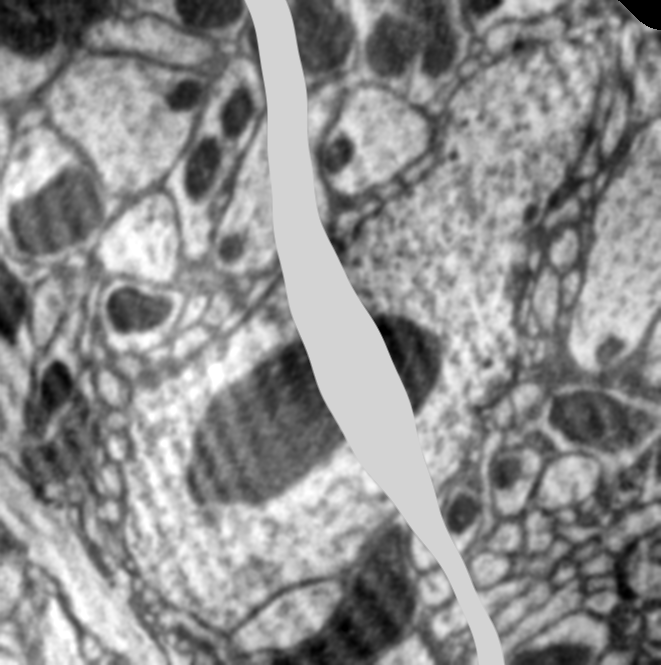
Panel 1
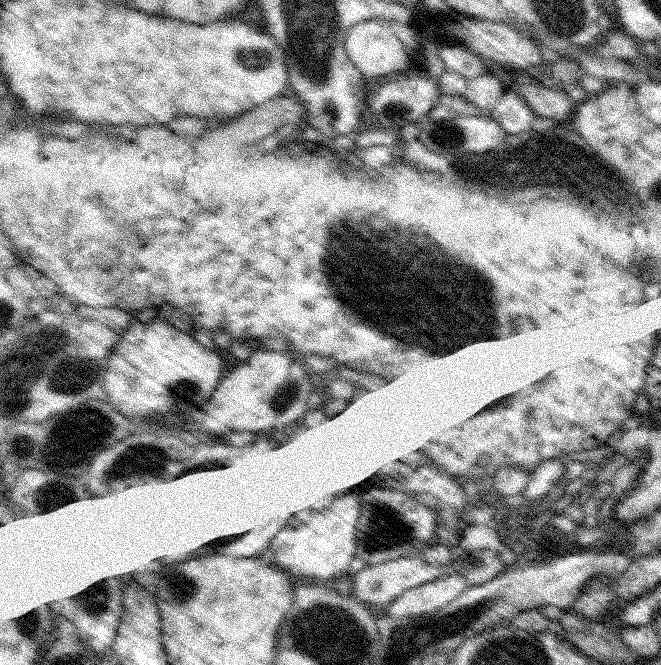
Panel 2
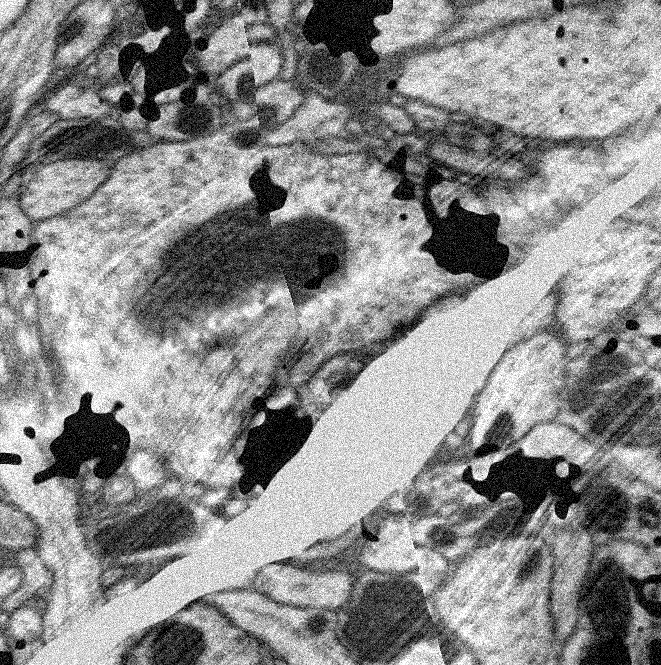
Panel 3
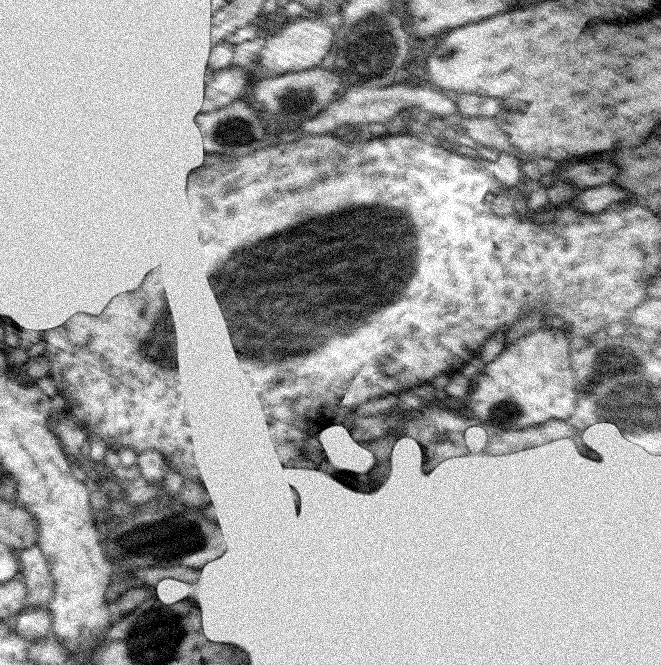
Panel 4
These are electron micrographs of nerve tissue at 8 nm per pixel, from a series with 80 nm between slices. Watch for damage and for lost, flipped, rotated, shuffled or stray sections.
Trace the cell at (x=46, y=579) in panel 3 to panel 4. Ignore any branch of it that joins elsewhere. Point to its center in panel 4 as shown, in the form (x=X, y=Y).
(x=40, y=587)

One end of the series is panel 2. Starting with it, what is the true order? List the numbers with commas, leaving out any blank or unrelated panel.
2, 1, 4, 3

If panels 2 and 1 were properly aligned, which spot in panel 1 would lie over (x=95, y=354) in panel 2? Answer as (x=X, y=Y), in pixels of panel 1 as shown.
(x=401, y=84)

